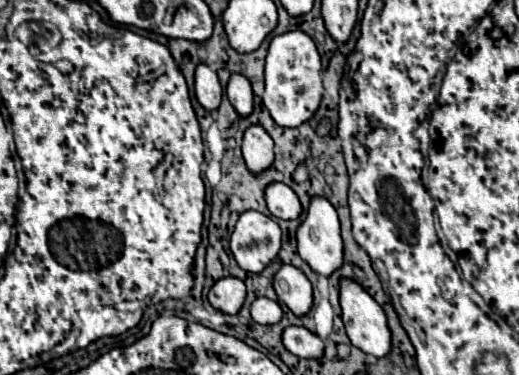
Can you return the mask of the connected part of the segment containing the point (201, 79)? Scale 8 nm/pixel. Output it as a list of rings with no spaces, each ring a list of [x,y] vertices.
[[[198,65],[196,69],[196,99],[198,103],[210,113],[216,111],[222,99],[222,87],[218,81],[218,75],[208,67],[208,65]]]

